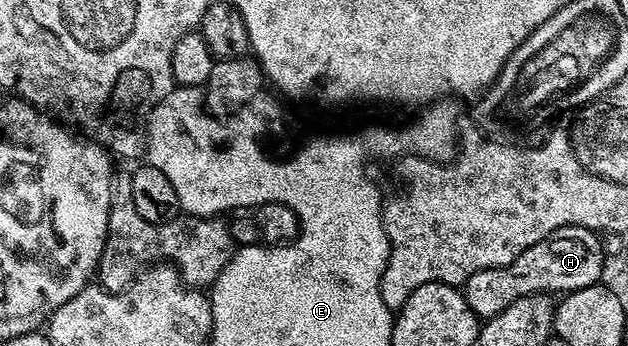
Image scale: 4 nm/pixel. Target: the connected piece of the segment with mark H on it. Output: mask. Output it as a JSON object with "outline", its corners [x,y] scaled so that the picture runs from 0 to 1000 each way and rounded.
{"outline":[[[895,656],[874,685],[855,697],[830,743],[823,743],[811,766],[766,777],[753,789],[740,821],[744,879],[764,925],[774,928],[798,905],[817,870],[833,853],[860,847],[901,847],[949,827],[959,801],[963,717],[952,676],[935,656]]]}

